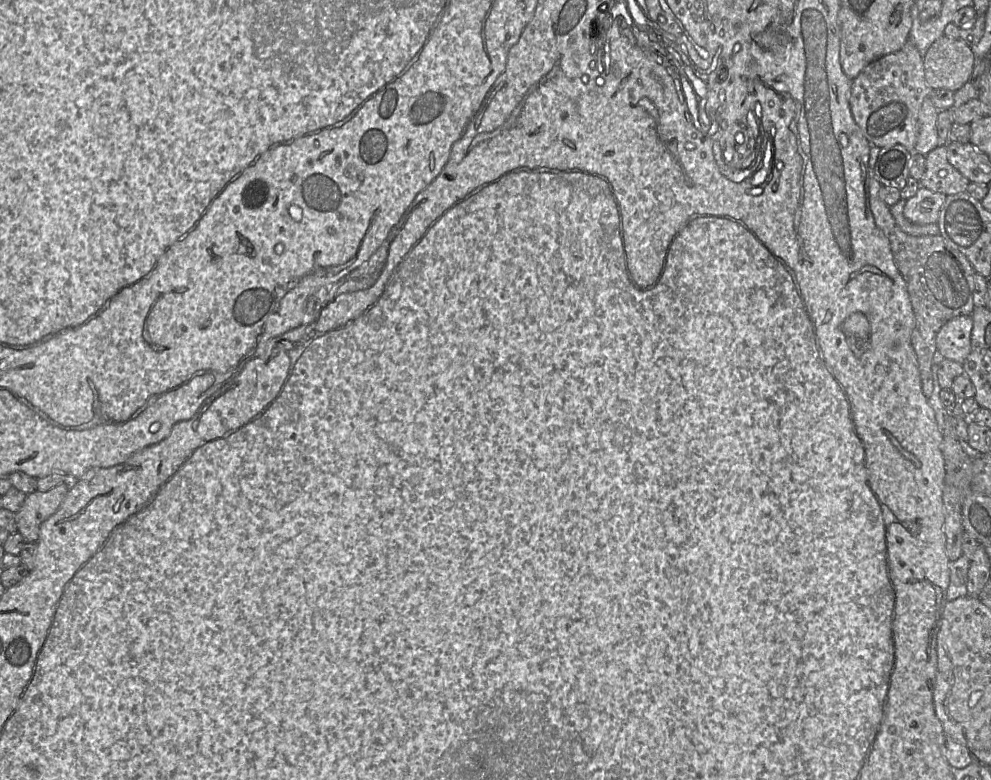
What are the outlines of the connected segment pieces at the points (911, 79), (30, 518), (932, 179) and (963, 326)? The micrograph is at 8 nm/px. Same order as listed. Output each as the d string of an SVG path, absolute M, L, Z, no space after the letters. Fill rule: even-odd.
M907 40L899 51L872 61L852 80L850 109L871 146L902 145L913 151L919 133L919 113L932 91L925 80L923 56Z
M67 480L46 492L34 491L26 496L20 509L16 512L17 532L25 542L37 542L40 525L52 516L60 507L70 488Z
M940 146L926 155L926 169L919 183L920 187L949 196L966 192L970 181L950 164L947 147Z
M971 316L956 317L944 324L936 338L938 356L963 365L971 351L972 329Z

